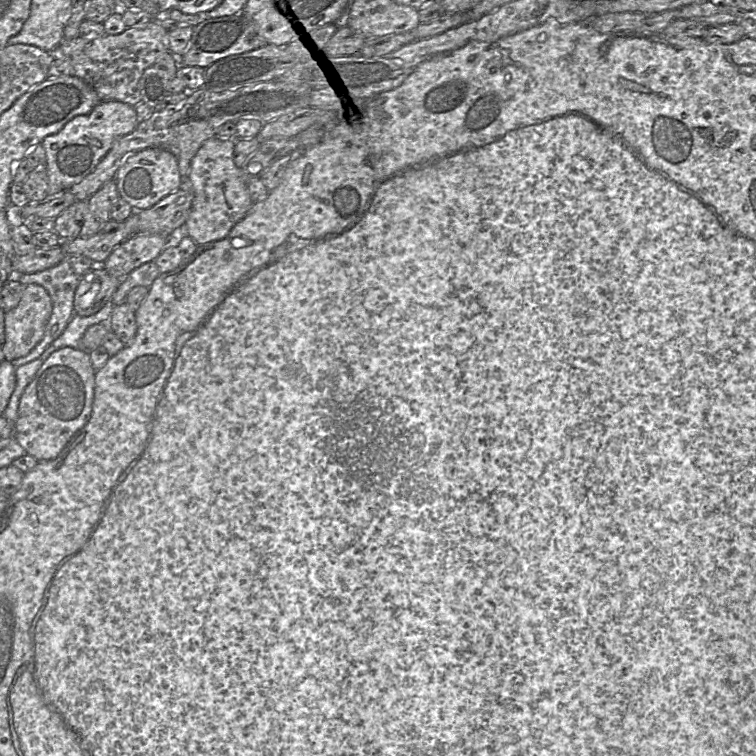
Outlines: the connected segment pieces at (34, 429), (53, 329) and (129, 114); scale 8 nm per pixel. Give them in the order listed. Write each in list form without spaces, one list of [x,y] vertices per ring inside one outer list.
[[[64,347],[53,352],[25,388],[19,402],[14,438],[37,461],[55,459],[88,422],[94,398],[95,373],[89,352]]]
[[[68,259],[44,271],[15,277],[24,286],[43,286],[52,301],[52,313],[41,341],[26,356],[11,361],[18,368],[40,358],[46,348],[64,332],[74,315],[74,295],[80,277],[73,272]]]
[[[116,100],[99,102],[90,113],[68,121],[57,133],[42,140],[46,152],[48,195],[69,190],[99,164],[113,144],[133,132],[138,125],[134,107]]]

